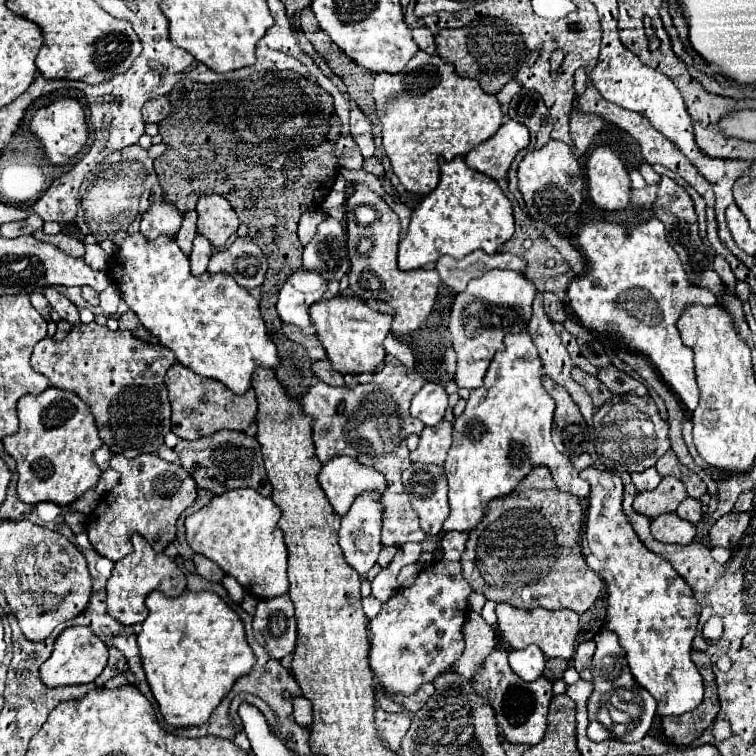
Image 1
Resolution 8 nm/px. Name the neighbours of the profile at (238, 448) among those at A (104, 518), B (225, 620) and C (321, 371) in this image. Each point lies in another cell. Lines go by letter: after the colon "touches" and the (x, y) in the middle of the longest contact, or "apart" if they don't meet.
A: touches (189, 474)
B: apart
C: apart

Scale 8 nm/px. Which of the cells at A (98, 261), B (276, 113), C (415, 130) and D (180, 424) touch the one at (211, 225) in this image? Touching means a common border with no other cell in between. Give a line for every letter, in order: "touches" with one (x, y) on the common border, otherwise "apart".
A: apart
B: touches (225, 198)
C: apart
D: apart

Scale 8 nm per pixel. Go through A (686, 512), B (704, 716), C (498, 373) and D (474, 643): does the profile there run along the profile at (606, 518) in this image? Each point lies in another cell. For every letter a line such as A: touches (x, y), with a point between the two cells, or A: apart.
A: apart
B: touches (702, 685)
C: touches (585, 480)
D: apart

